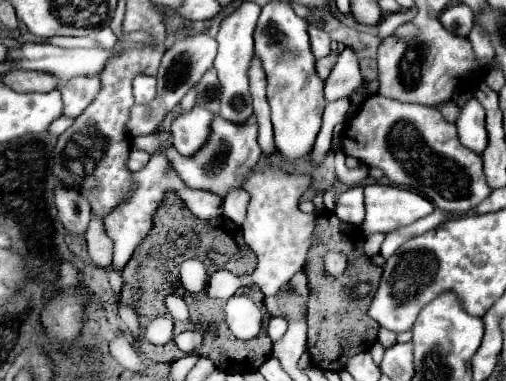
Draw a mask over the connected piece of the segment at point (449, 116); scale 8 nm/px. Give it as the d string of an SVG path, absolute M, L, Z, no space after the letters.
M446 100L444 104L440 104L440 106L438 106L438 110L440 110L440 114L444 116L444 120L448 120L448 122L456 124L458 114L460 114L460 108L458 108L452 100Z

